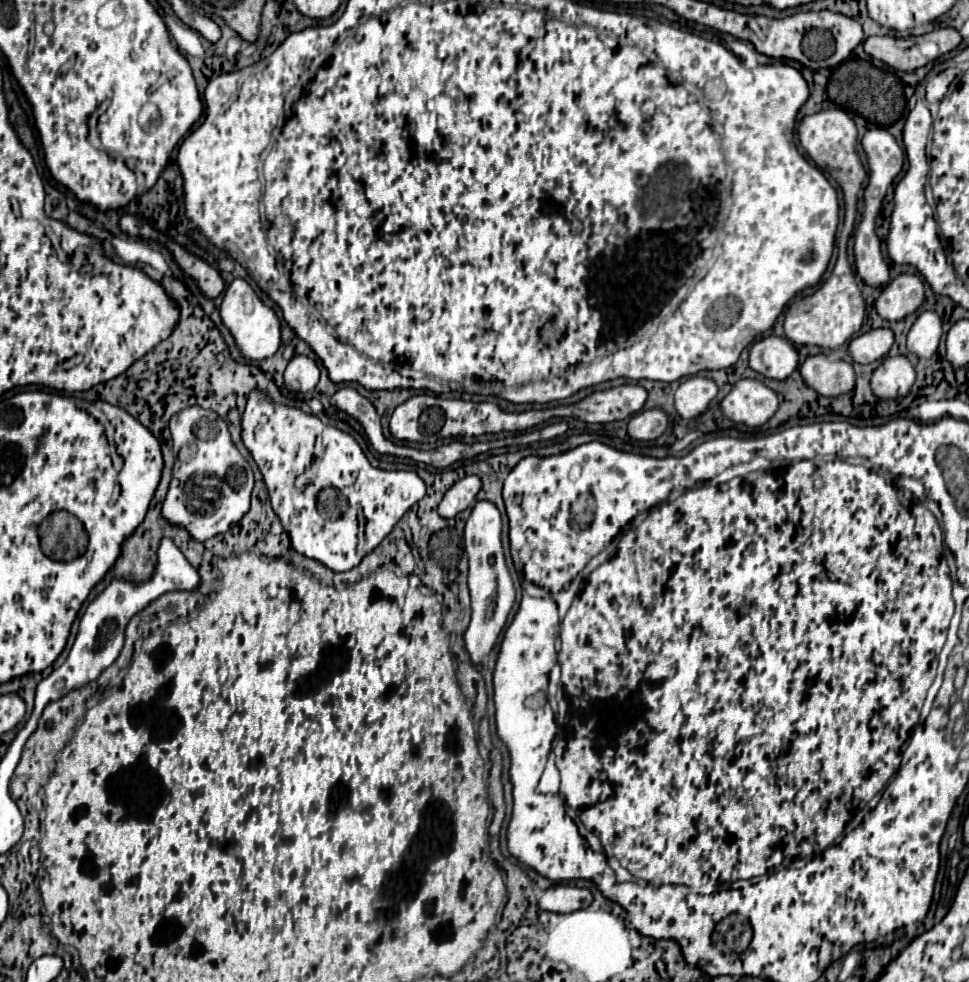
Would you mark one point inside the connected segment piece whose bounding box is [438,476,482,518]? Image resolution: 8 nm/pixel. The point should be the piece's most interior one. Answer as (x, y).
(461, 495)

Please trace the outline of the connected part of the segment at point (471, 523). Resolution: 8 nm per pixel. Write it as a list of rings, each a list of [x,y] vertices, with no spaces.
[[[486,500],[476,502],[464,530],[464,548],[470,562],[468,586],[470,586],[470,596],[472,596],[472,622],[466,630],[464,640],[466,640],[466,650],[470,652],[474,664],[484,662],[484,658],[496,644],[506,624],[506,618],[514,606],[514,596],[516,596],[510,572],[504,562],[500,530],[502,530],[502,518],[500,518],[498,508]]]

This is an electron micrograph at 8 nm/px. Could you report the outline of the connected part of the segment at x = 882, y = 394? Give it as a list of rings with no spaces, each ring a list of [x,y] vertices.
[[[888,356],[872,374],[872,392],[880,400],[896,400],[910,392],[916,372],[906,356]]]

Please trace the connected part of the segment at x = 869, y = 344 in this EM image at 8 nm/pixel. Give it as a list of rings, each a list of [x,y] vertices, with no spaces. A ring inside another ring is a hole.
[[[880,328],[852,338],[848,352],[852,360],[858,364],[872,364],[888,356],[892,344],[894,344],[894,334],[888,328]]]

